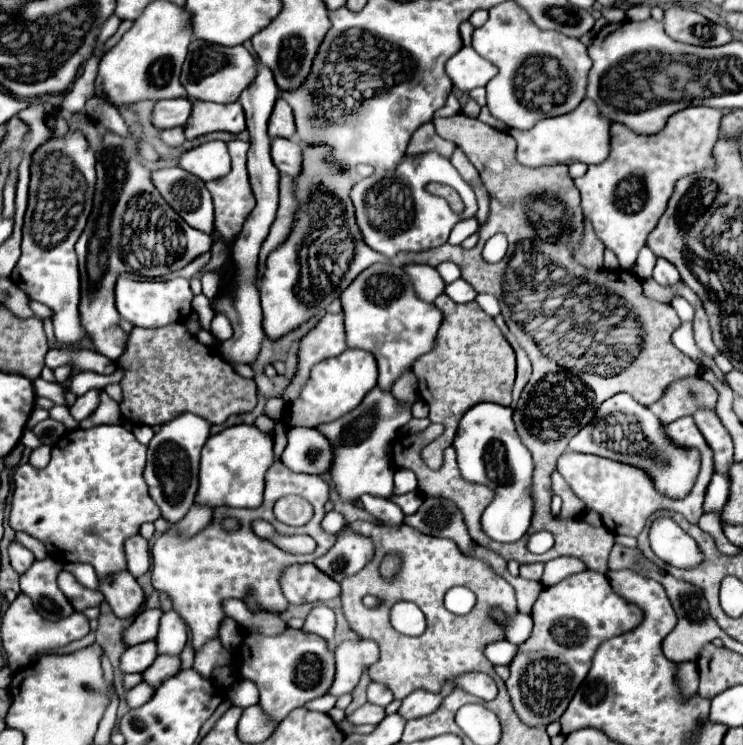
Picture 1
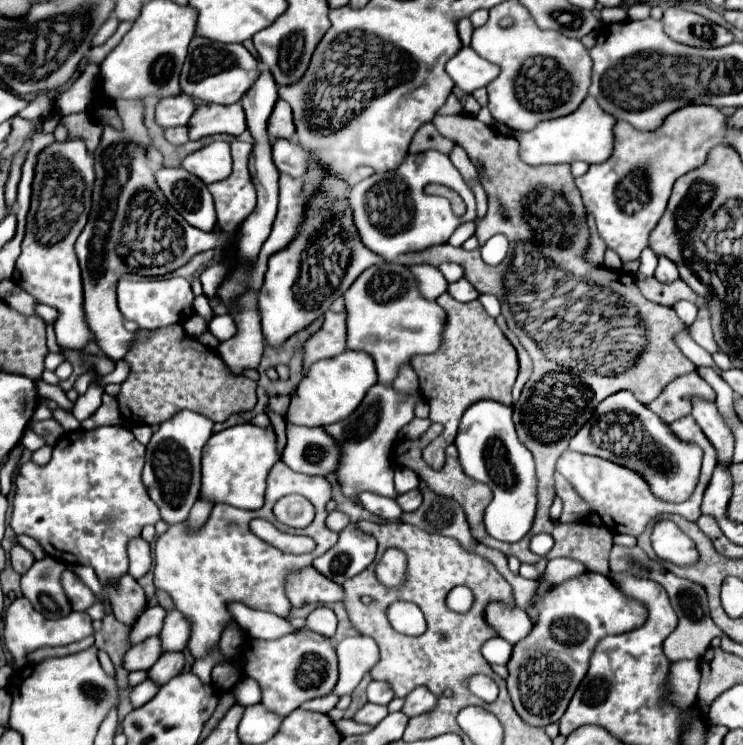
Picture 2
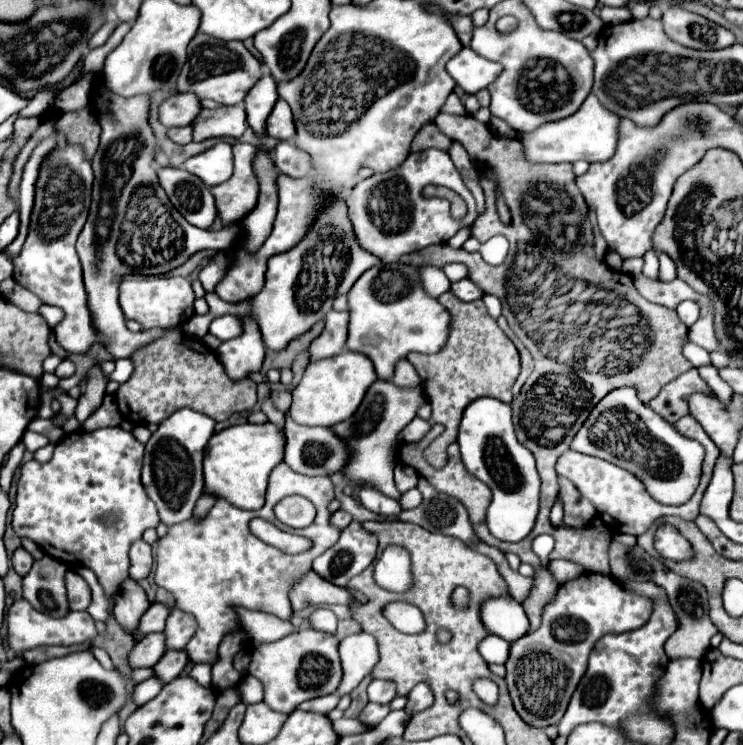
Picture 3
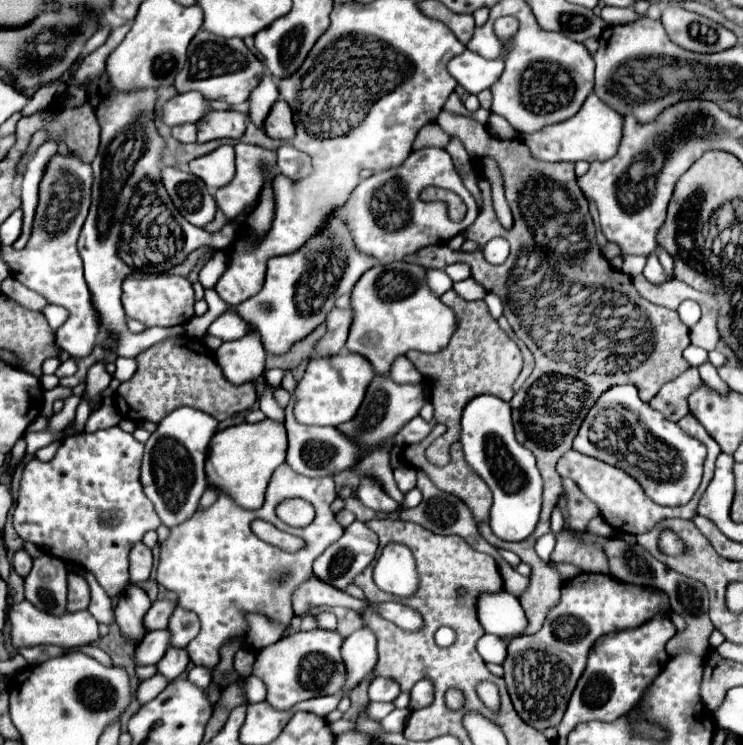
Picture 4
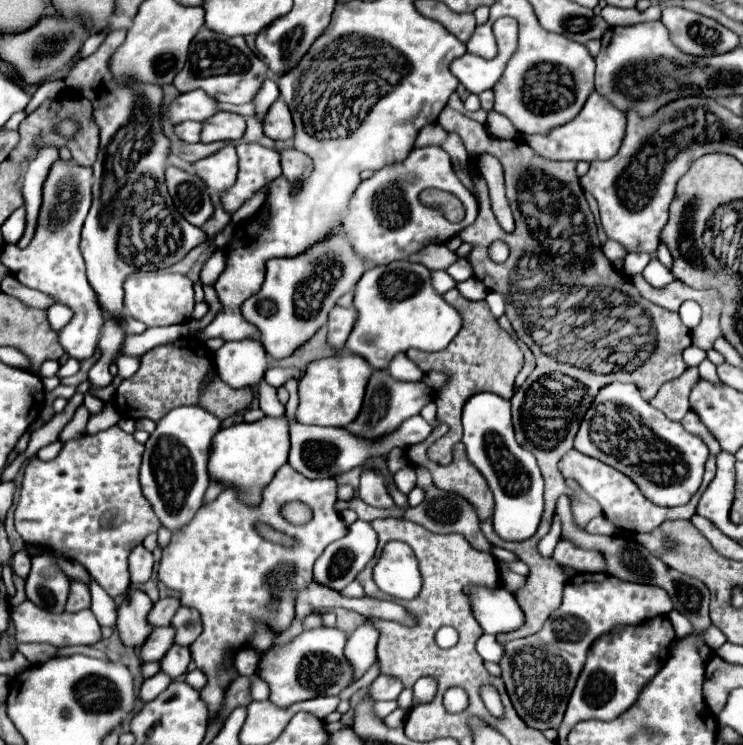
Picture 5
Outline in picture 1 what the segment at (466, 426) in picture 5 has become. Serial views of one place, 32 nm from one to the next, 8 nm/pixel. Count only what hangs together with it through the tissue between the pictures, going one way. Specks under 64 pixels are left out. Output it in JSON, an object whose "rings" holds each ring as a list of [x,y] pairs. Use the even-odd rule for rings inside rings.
{"rings":[[[494,402],[474,404],[460,420],[456,438],[454,438],[452,445],[456,448],[456,454],[458,454],[458,466],[460,466],[462,476],[468,482],[482,482],[496,492],[496,498],[490,502],[490,506],[486,508],[486,512],[482,516],[484,532],[498,542],[520,540],[526,534],[526,530],[530,528],[530,520],[532,520],[532,512],[534,512],[534,500],[532,500],[532,492],[530,492],[532,490],[534,462],[532,462],[528,448],[520,442],[520,438],[514,430],[512,408],[500,406],[500,404],[494,404]]]}

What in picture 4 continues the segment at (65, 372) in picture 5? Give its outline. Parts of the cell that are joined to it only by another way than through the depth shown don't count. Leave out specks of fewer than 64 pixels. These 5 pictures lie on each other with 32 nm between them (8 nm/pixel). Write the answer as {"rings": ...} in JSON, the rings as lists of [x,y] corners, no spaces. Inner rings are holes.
{"rings":[[[69,358],[68,360],[62,362],[58,369],[55,372],[55,375],[58,376],[58,378],[64,378],[69,377],[75,374],[77,371],[77,365],[73,358]]]}

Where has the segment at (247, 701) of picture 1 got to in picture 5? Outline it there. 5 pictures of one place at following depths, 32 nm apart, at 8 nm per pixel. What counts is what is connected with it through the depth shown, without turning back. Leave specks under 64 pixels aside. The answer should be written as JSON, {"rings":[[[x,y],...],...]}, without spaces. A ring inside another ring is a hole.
{"rings":[[[258,678],[258,680],[254,680],[250,692],[252,692],[254,700],[266,700],[268,694],[270,694],[270,688],[268,688],[268,684],[262,678]]]}

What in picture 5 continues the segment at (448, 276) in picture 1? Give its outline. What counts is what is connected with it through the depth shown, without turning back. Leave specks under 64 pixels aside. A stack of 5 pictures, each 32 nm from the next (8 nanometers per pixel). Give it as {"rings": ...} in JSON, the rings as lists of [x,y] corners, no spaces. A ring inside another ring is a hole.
{"rings":[[[456,260],[452,266],[446,268],[446,272],[456,280],[456,282],[462,282],[462,280],[468,280],[474,276],[474,270],[472,266],[468,264],[468,260]]]}

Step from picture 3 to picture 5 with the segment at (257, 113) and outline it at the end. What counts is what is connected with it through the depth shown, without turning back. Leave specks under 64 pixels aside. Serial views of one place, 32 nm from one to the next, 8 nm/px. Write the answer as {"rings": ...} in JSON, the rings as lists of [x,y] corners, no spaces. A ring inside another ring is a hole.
{"rings":[[[266,80],[266,82],[264,82],[264,88],[260,88],[260,92],[256,94],[256,100],[254,100],[258,118],[262,118],[262,116],[266,114],[268,106],[270,106],[278,96],[280,96],[280,92],[278,92],[276,82],[274,82],[274,80]]]}

